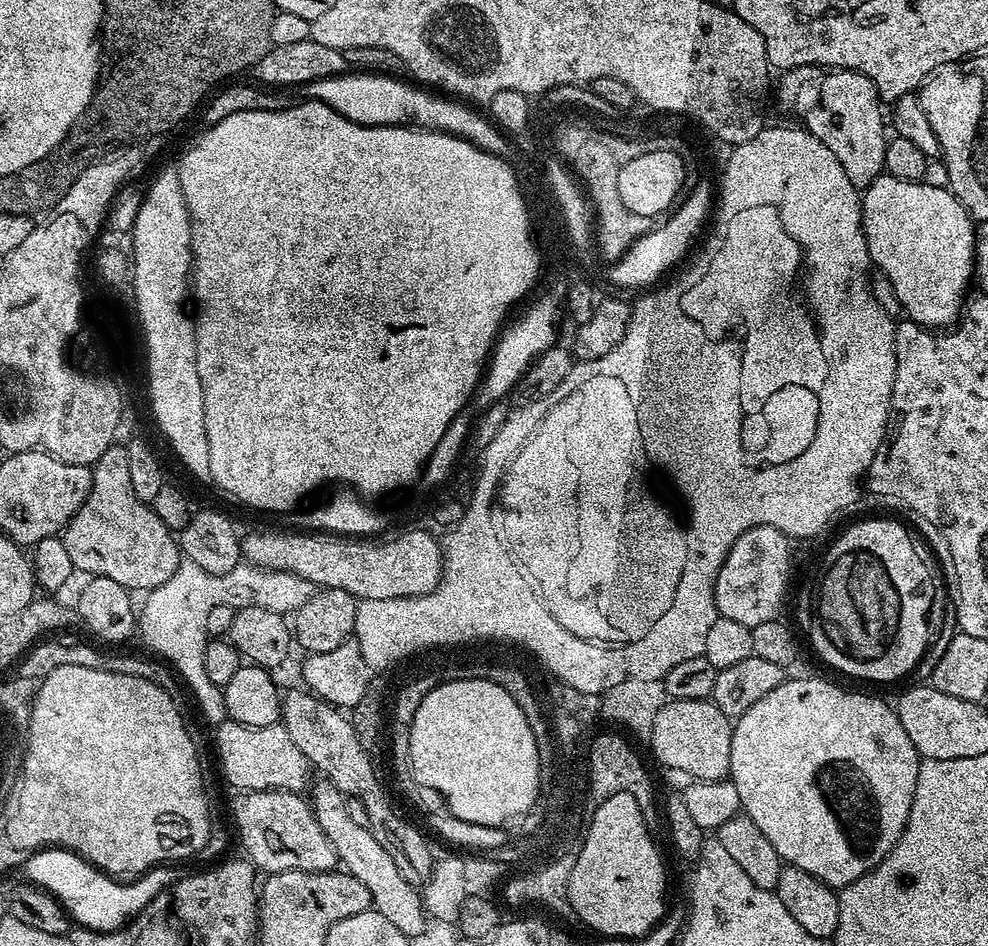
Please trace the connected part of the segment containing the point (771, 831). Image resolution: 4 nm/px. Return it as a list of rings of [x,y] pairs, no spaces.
[[[804,676],[801,680],[785,679],[784,683],[770,690],[766,698],[758,698],[758,702],[754,702],[754,706],[750,706],[750,710],[746,710],[746,714],[735,721],[730,752],[730,779],[734,786],[738,786],[743,815],[749,816],[754,826],[758,826],[758,830],[762,830],[762,834],[770,838],[770,846],[778,850],[785,865],[806,870],[806,874],[814,874],[814,878],[818,878],[823,884],[842,890],[847,884],[853,884],[882,863],[892,847],[900,841],[900,835],[904,833],[904,827],[910,818],[921,759],[916,753],[914,742],[910,742],[910,734],[902,730],[902,722],[898,722],[896,709],[891,703],[883,704],[876,696],[839,688],[838,685],[831,684],[828,680],[819,680],[816,676]]]

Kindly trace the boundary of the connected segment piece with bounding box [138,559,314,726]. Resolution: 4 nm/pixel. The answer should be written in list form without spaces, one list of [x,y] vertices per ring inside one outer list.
[[[181,559],[178,570],[174,570],[174,574],[166,578],[162,586],[151,589],[145,595],[148,597],[144,600],[144,608],[142,604],[138,612],[138,636],[157,652],[155,655],[161,661],[175,669],[186,688],[188,683],[203,718],[210,726],[215,726],[227,719],[223,689],[221,685],[212,682],[204,672],[203,659],[188,660],[192,656],[192,644],[203,645],[208,636],[207,614],[214,606],[219,605],[235,609],[266,606],[266,610],[294,614],[310,599],[313,591],[314,585],[298,574],[270,572],[247,562],[241,562],[226,574],[206,574],[202,566],[194,566],[194,562]]]

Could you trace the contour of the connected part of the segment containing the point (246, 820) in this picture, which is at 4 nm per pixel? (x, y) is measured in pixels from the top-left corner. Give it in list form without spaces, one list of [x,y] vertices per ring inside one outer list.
[[[275,788],[269,792],[241,791],[237,796],[240,797],[232,804],[232,816],[236,819],[237,830],[240,831],[240,844],[248,851],[247,859],[261,873],[275,874],[286,870],[331,872],[337,867],[338,859],[334,846],[330,838],[326,838],[322,826],[318,826],[316,815],[312,813],[311,803],[301,793],[280,792]]]

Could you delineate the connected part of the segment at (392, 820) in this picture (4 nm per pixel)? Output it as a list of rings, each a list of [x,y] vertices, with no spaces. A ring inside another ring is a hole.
[[[303,687],[300,688],[292,688],[289,692],[285,691],[282,696],[282,723],[286,734],[290,734],[294,746],[298,746],[298,750],[302,750],[302,754],[308,760],[309,765],[315,771],[317,768],[323,779],[329,780],[334,786],[338,786],[338,790],[343,792],[345,797],[358,799],[362,802],[362,806],[366,806],[368,828],[374,834],[374,838],[378,838],[378,842],[382,842],[386,854],[390,854],[390,858],[394,858],[394,866],[398,866],[402,876],[411,884],[423,885],[432,872],[434,863],[434,855],[432,856],[432,848],[428,845],[427,838],[406,817],[399,816],[396,813],[395,806],[388,801],[388,796],[384,793],[383,786],[380,785],[381,777],[377,775],[374,766],[371,764],[369,754],[363,749],[362,742],[359,741],[359,736],[355,732],[355,726],[352,725],[351,719],[341,709],[327,704],[319,696]]]

